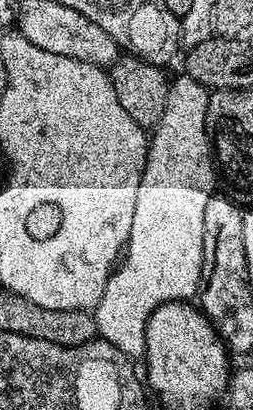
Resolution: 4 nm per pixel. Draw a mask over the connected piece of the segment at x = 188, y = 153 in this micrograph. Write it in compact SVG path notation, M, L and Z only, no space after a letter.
M172 77L167 87L165 108L161 120L153 127L149 138L147 159L137 188L137 204L133 208L133 228L121 261L111 271L105 292L93 311L98 337L121 348L127 357L139 360L146 355L147 321L151 313L166 302L194 299L203 280L203 237L205 208L216 193L217 166L213 161L211 135L207 129L207 109L211 95L197 80Z

